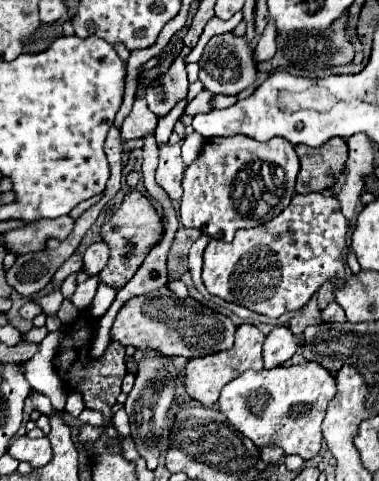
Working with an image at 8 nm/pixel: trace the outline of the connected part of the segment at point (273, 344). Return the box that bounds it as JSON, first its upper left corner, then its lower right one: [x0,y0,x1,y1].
[264,326,296,368]

